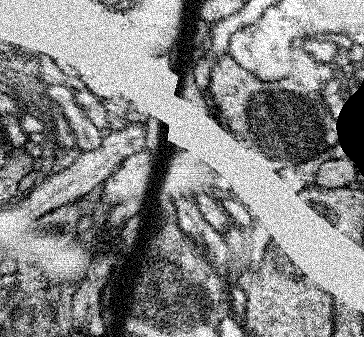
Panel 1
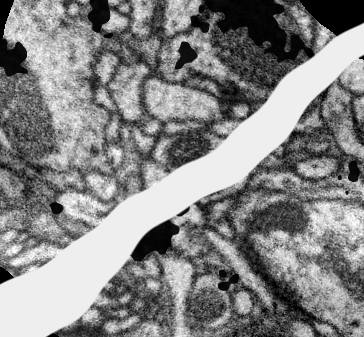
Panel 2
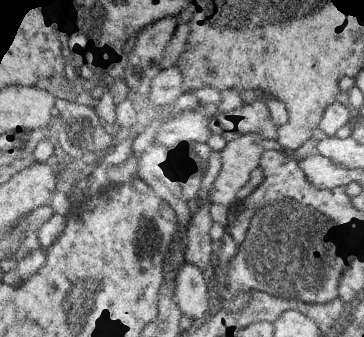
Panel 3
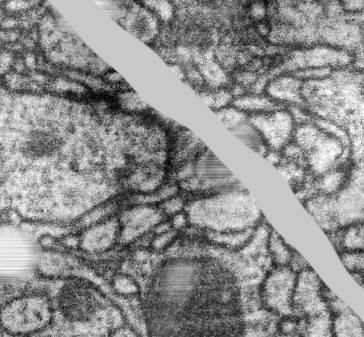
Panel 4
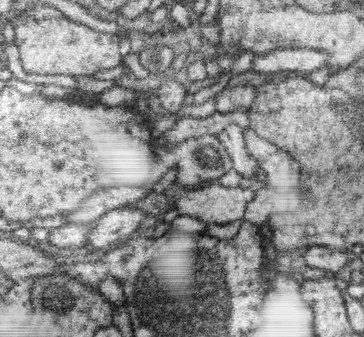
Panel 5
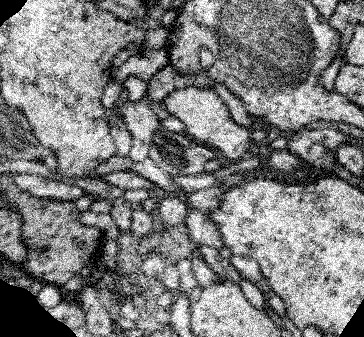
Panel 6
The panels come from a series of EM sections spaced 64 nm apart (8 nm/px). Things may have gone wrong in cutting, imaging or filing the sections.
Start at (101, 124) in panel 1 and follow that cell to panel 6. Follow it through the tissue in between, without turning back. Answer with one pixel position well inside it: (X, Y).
(127, 179)

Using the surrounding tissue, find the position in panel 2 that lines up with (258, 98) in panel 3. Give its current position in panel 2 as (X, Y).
(101, 91)

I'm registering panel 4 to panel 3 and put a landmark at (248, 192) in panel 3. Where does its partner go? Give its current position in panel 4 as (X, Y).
(216, 238)

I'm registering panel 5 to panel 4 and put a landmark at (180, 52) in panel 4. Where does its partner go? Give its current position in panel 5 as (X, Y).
(135, 74)

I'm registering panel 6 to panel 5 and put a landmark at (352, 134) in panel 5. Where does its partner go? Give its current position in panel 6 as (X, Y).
(43, 100)

